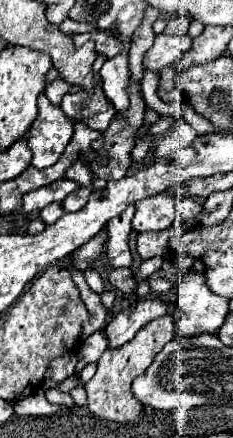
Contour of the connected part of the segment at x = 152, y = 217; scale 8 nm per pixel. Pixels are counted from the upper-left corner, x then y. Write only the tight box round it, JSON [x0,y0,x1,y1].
[132,191,176,232]

